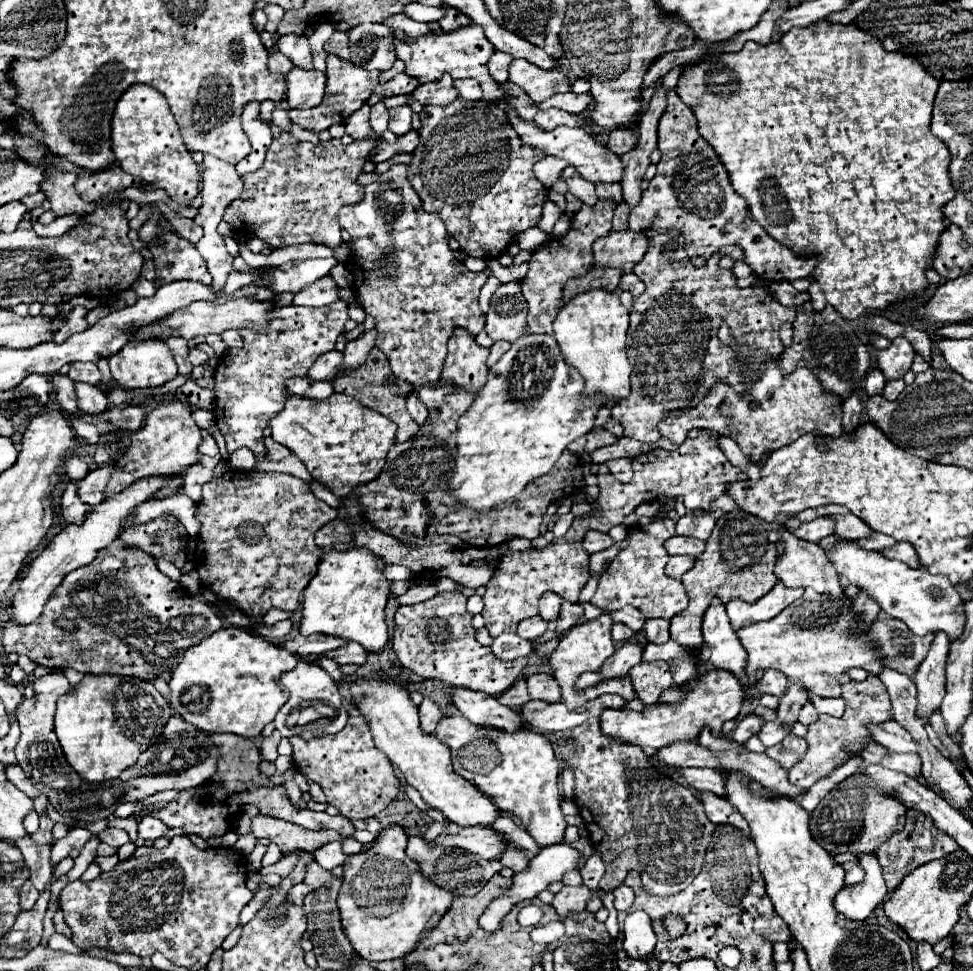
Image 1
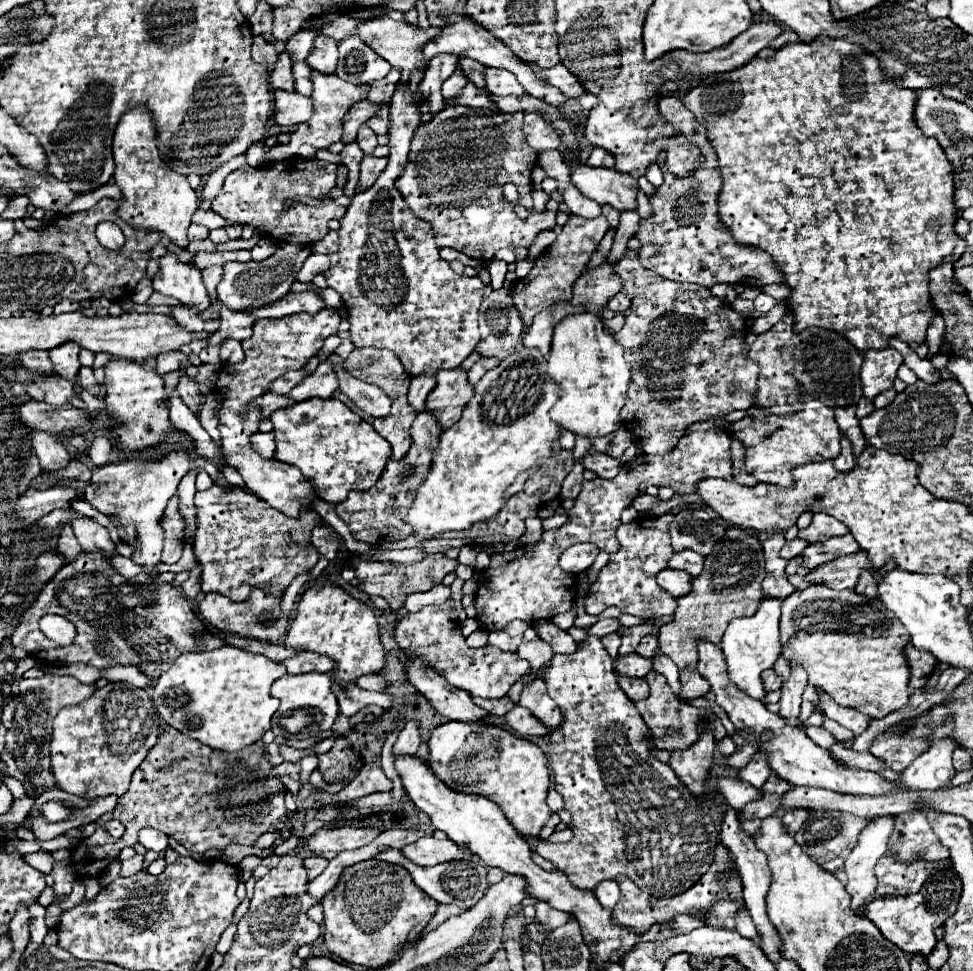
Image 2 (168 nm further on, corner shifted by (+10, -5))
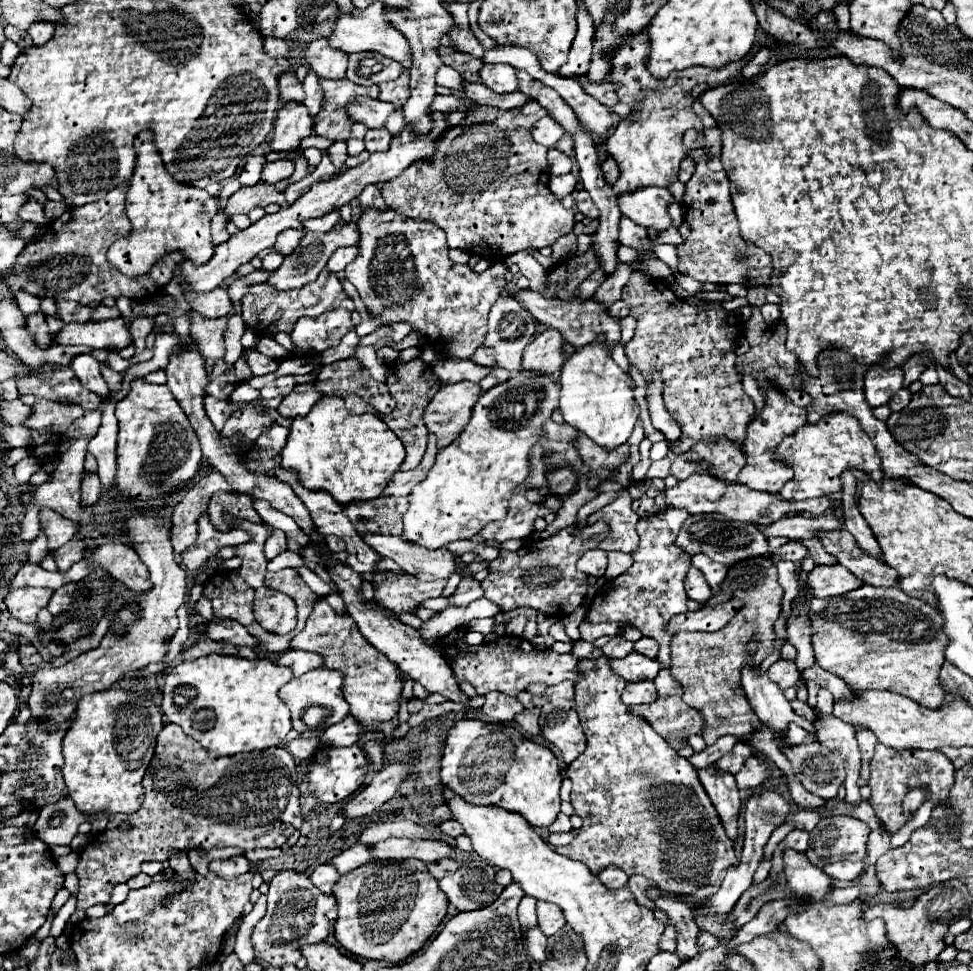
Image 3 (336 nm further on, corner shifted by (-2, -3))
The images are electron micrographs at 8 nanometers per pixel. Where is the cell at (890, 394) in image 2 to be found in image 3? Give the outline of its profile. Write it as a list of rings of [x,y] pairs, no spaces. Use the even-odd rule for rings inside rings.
[[[903,387],[901,391],[897,391],[897,393],[891,397],[891,401],[889,401],[891,411],[901,411],[901,409],[909,403],[909,399],[911,399],[911,391],[909,391],[907,387]]]

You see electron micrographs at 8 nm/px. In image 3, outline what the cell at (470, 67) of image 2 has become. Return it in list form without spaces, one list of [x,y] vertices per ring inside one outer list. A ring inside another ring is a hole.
[[[443,47],[443,51],[439,51],[439,53],[443,55],[443,63],[449,67],[455,67],[467,83],[481,83],[481,75],[479,75],[479,69],[483,67],[481,59],[477,59],[469,53],[449,49],[449,47]]]

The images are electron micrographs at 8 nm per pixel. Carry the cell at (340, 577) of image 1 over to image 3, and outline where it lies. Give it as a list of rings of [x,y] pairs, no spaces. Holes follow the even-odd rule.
[[[319,597],[315,601],[315,609],[307,619],[305,629],[291,639],[291,649],[315,651],[325,657],[325,667],[345,673],[343,695],[351,705],[349,713],[361,725],[367,725],[369,729],[377,729],[377,723],[381,721],[393,721],[397,725],[399,697],[403,687],[397,665],[391,663],[383,653],[375,651],[375,647],[371,647],[371,643],[359,635],[355,621],[347,613],[335,613],[335,609],[327,603],[327,597]]]

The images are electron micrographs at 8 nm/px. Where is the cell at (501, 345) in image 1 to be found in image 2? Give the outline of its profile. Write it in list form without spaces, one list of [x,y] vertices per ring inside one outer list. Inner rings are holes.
[[[479,359],[471,369],[469,369],[469,381],[475,385],[489,369],[495,369],[495,365],[499,365],[497,359]]]

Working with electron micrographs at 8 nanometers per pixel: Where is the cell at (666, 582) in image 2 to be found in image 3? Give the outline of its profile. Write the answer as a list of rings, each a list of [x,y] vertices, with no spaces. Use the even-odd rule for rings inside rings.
[[[691,567],[685,575],[685,591],[687,591],[689,599],[699,601],[699,603],[705,603],[713,595],[713,589],[707,587],[707,581],[703,579],[703,573],[695,571],[695,567]]]

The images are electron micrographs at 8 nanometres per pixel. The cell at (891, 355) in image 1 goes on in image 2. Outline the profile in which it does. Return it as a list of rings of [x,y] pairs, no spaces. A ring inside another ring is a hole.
[[[887,347],[881,351],[867,351],[863,357],[865,361],[859,371],[863,395],[867,399],[875,399],[879,393],[893,387],[893,381],[897,377],[897,369],[903,363],[903,357],[893,347]]]

